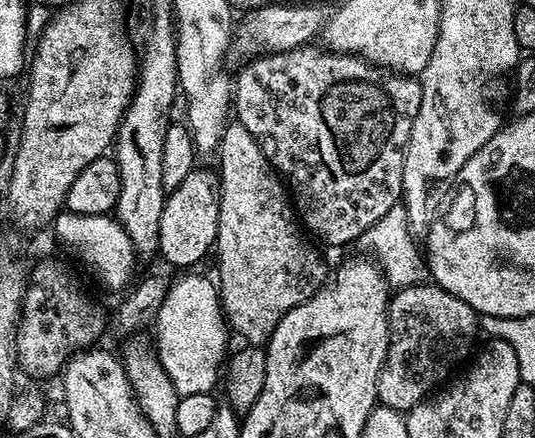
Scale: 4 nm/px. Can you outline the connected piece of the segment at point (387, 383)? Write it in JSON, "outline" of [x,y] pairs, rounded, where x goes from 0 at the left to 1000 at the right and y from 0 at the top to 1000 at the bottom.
{"outline":[[[804,642],[738,662],[731,671],[729,701],[721,708],[721,724],[729,776],[725,779],[725,806],[718,815],[718,833],[707,854],[707,920],[735,938],[757,943],[798,909],[821,877],[839,868],[843,863],[841,845],[864,817],[869,822],[888,799],[886,772],[897,765],[897,728],[875,694],[860,687],[860,678],[837,669],[828,655]]]}

